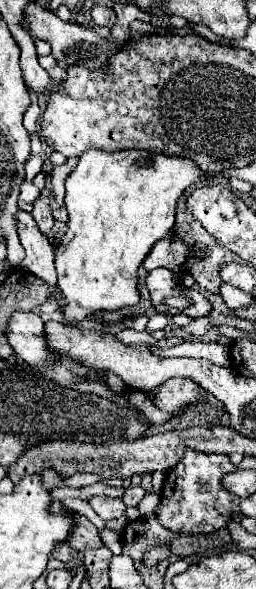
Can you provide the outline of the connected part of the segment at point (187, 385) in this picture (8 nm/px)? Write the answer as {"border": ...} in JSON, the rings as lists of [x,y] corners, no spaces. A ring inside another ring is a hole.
{"border":[[[172,378],[164,382],[160,388],[152,390],[150,394],[158,408],[176,416],[180,406],[198,404],[206,392],[188,378]]]}

